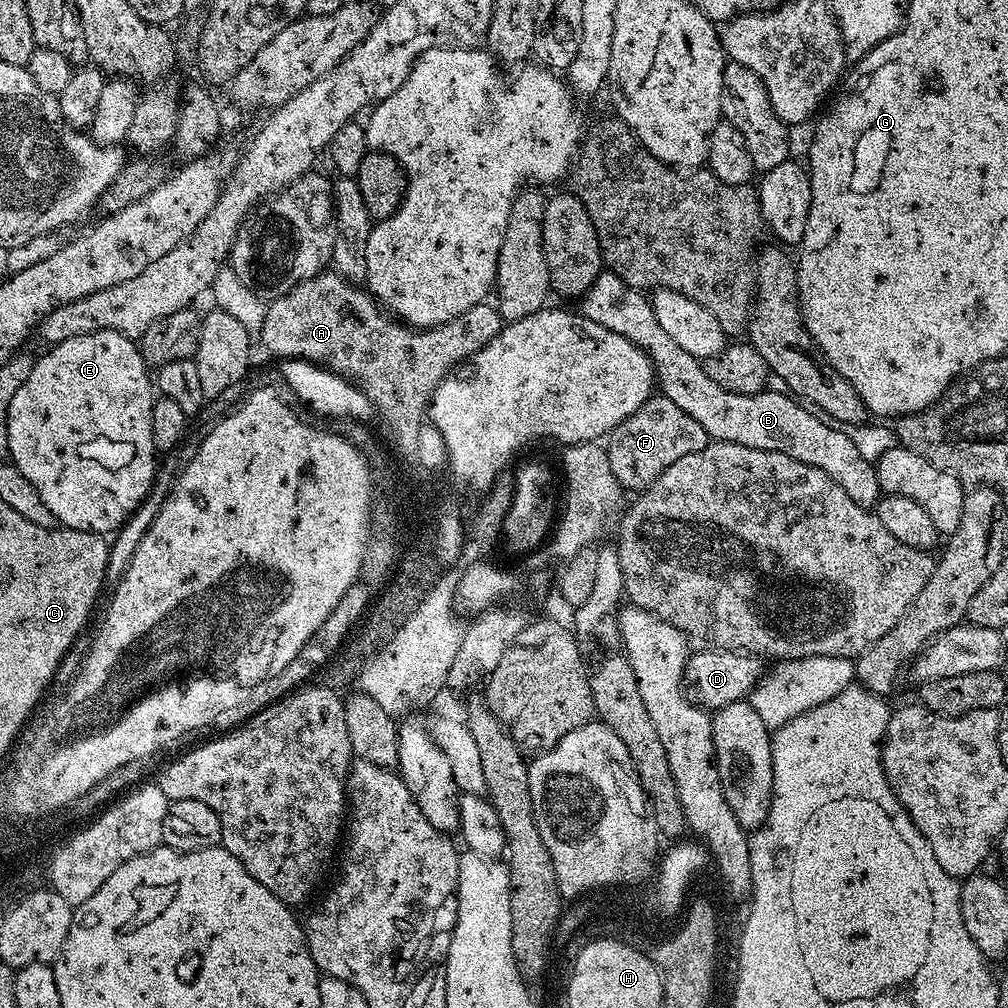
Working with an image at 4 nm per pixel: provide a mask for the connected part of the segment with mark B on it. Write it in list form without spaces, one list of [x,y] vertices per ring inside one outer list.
[[[604,270],[583,296],[582,304],[582,314],[587,320],[614,334],[622,334],[622,338],[634,342],[634,346],[647,354],[652,361],[659,391],[670,398],[678,410],[686,410],[686,414],[690,414],[690,418],[694,418],[694,422],[698,422],[698,426],[702,426],[713,441],[734,442],[806,462],[838,482],[838,486],[842,486],[842,490],[846,490],[846,494],[850,494],[850,498],[854,498],[854,502],[863,508],[871,509],[880,499],[882,493],[873,461],[860,457],[858,446],[850,442],[847,431],[833,426],[827,419],[793,399],[787,391],[776,393],[765,390],[747,396],[722,390],[722,386],[706,374],[703,363],[682,350],[662,330],[655,318],[651,299],[641,289],[632,288],[618,274]]]

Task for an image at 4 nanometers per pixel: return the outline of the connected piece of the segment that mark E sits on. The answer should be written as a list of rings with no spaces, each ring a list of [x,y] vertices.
[[[110,330],[70,338],[61,344],[51,345],[47,350],[49,352],[41,360],[37,359],[33,363],[30,378],[26,378],[26,382],[22,382],[22,386],[18,386],[18,394],[14,394],[14,398],[10,398],[10,410],[8,411],[10,446],[8,447],[8,456],[18,471],[21,471],[30,480],[31,485],[41,496],[42,502],[50,508],[50,513],[63,527],[86,530],[87,532],[99,532],[101,534],[115,533],[124,527],[128,517],[144,503],[144,499],[147,498],[152,488],[158,469],[158,453],[150,430],[154,380],[150,375],[149,365],[145,364],[144,356],[139,350],[137,341]]]

